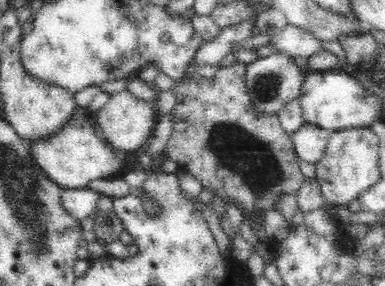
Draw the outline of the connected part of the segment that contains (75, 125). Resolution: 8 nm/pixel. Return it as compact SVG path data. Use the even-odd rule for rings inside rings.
M79 106L75 114L59 130L53 138L32 142L30 144L33 151L33 159L41 167L41 171L57 183L61 189L88 188L93 180L103 180L108 177L125 171L127 158L125 152L117 152L109 145L109 141L99 131L93 114L87 110L82 110ZM91 120L94 121L91 122Z

